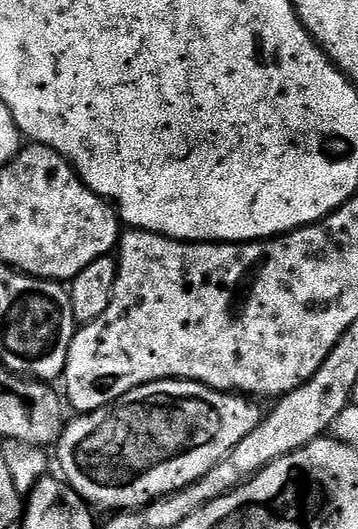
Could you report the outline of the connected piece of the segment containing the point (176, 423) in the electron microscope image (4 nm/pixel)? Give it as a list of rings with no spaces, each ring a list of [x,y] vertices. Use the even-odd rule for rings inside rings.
[[[157,379],[118,401],[97,411],[80,413],[76,420],[65,426],[54,455],[60,458],[63,478],[69,487],[93,508],[105,507],[105,512],[119,513],[143,509],[155,499],[172,495],[198,481],[218,461],[232,452],[234,445],[259,425],[262,411],[251,398],[239,393],[225,393],[208,387],[205,383],[191,383],[188,379]]]

